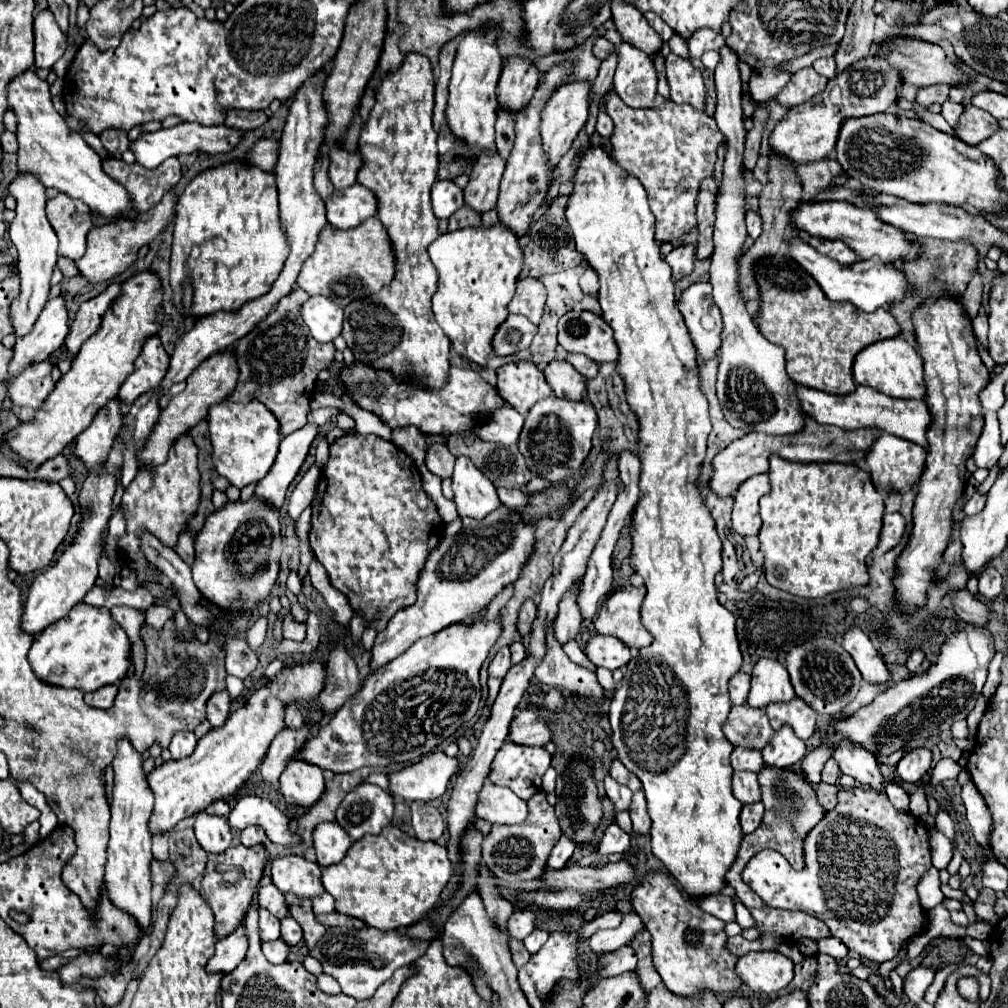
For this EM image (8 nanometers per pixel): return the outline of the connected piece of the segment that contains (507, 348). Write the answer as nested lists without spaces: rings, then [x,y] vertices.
[[[508,316],[496,330],[492,338],[492,352],[496,356],[510,356],[514,352],[526,350],[536,336],[538,328],[524,316]]]

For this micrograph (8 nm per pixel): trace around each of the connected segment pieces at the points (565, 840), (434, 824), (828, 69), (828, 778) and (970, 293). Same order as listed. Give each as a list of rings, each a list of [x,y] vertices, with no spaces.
[[[562,834],[562,838],[558,840],[558,844],[554,846],[554,850],[552,850],[550,858],[548,858],[548,866],[554,868],[554,870],[564,868],[564,864],[570,860],[572,852],[574,852],[574,840],[570,836]]]
[[[412,802],[412,828],[416,838],[420,840],[440,840],[444,834],[444,820],[438,812],[428,802]]]
[[[828,56],[828,58],[818,58],[814,62],[814,70],[824,76],[824,78],[834,78],[836,76],[836,62],[834,62],[834,56]]]
[[[832,758],[826,762],[824,770],[822,770],[822,782],[828,782],[828,784],[836,784],[840,778],[840,768],[832,762]]]
[[[976,270],[972,274],[972,280],[968,282],[966,292],[962,294],[962,304],[970,318],[974,318],[978,314],[980,302],[982,302],[982,274],[980,274],[980,270]]]

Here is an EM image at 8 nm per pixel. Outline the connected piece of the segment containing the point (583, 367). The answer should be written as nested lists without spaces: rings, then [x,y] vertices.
[[[568,354],[566,360],[584,376],[584,378],[596,378],[598,376],[598,364],[586,358],[584,354]]]

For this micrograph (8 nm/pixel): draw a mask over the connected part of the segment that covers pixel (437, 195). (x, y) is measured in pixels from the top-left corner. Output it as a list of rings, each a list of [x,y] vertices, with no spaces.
[[[436,180],[432,186],[432,206],[436,218],[450,218],[464,204],[464,192],[450,180]]]

